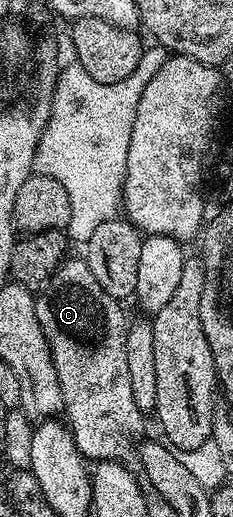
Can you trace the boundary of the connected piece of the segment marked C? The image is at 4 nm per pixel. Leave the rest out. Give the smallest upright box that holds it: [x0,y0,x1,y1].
[36,259,145,462]

